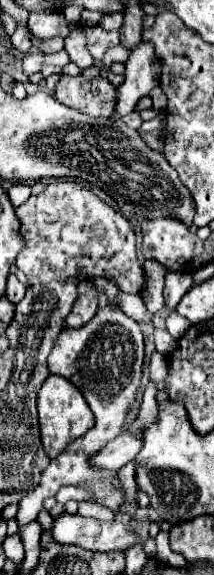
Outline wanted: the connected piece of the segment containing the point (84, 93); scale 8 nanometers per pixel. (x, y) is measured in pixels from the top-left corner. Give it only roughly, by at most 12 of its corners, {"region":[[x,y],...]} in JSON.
{"region":[[62,77],[54,97],[90,117],[112,117],[108,79]]}

